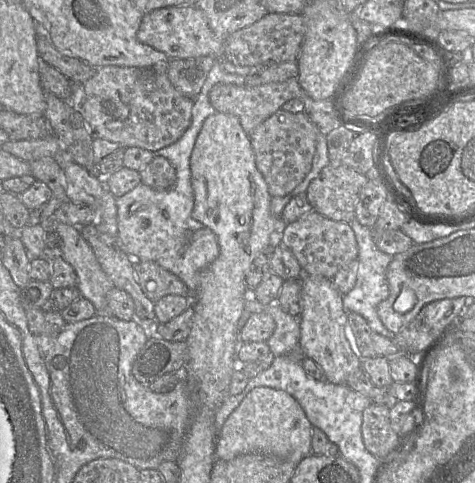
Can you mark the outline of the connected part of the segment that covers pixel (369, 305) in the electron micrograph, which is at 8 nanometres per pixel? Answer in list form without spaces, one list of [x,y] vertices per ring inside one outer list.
[[[356,219],[348,223],[354,231],[358,247],[358,272],[354,288],[342,296],[346,311],[355,312],[365,318],[370,328],[376,333],[393,339],[395,333],[389,331],[377,313],[378,304],[389,296],[389,286],[386,279],[387,268],[393,256],[378,249],[373,238],[373,229],[361,225]]]

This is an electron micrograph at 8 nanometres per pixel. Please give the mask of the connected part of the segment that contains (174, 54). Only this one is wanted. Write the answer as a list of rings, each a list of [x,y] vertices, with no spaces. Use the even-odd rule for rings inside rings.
[[[196,5],[165,7],[144,14],[136,36],[139,42],[163,52],[170,59],[222,57],[223,41],[215,36],[205,14]]]

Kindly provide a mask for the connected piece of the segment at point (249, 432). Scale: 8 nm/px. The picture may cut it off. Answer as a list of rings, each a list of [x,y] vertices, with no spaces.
[[[267,386],[253,388],[229,415],[216,438],[216,459],[231,460],[239,455],[258,453],[277,457],[297,465],[311,454],[312,424],[297,400],[283,390]]]

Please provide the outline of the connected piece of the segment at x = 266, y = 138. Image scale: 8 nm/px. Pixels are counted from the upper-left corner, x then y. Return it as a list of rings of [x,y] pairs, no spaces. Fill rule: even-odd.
[[[280,109],[249,133],[257,169],[263,175],[271,197],[292,193],[310,172],[318,132],[319,128],[305,112],[292,113]]]

